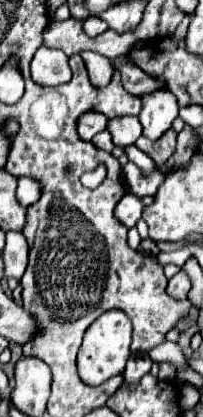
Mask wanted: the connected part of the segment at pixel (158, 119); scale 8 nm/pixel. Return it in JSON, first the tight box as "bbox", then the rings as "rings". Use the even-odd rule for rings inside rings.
{"bbox":[139,88,177,140],"rings":[[[159,88],[151,94],[143,94],[141,102],[143,108],[139,120],[143,124],[143,136],[147,136],[149,140],[157,140],[171,128],[171,122],[177,116],[177,98],[167,88]]]}

